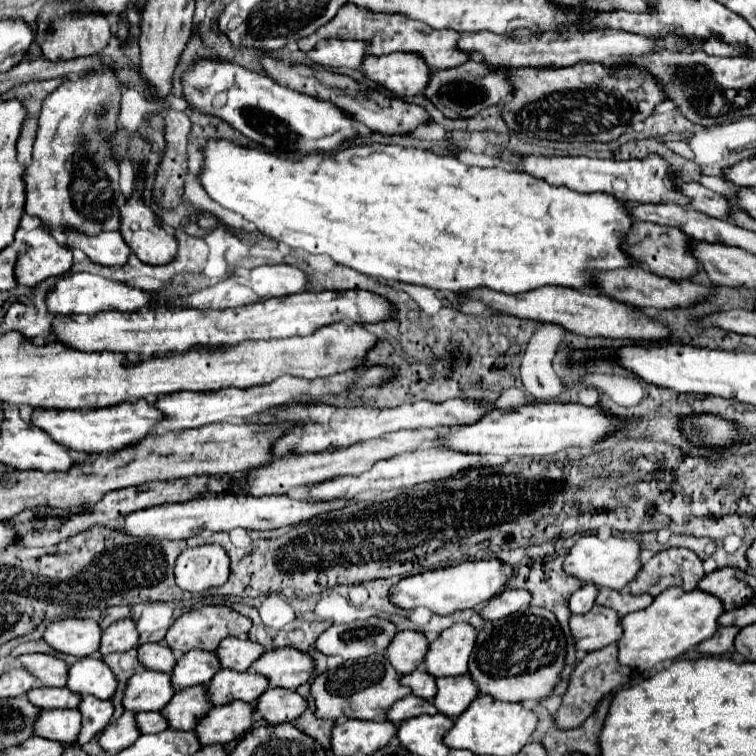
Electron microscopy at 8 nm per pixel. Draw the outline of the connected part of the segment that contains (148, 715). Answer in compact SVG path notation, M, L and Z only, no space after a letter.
M140 712L136 714L136 728L140 734L156 734L168 728L168 722L160 716L160 712Z

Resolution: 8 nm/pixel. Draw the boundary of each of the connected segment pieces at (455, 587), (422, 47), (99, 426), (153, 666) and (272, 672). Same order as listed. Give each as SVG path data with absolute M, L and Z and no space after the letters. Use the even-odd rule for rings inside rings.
M488 558L488 560L480 560L480 562L462 562L462 564L456 564L450 568L428 570L428 572L422 572L416 576L402 578L394 586L390 586L388 598L390 598L390 604L404 608L404 610L426 606L434 614L444 616L444 614L452 614L454 610L472 608L472 606L478 606L478 604L490 600L500 590L500 586L506 584L510 574L512 574L512 568L508 568L508 564L504 564L500 560Z
M352 4L342 6L340 12L328 24L318 28L312 36L302 38L298 42L298 48L308 52L310 48L314 48L316 42L326 40L326 38L364 40L364 42L368 42L368 54L372 54L372 56L382 56L382 54L390 54L390 52L414 52L434 70L454 68L454 66L460 66L462 62L466 62L470 58L466 52L460 52L456 48L456 40L460 38L458 32L432 30L432 28L428 28L428 24L408 20L402 14L376 14L376 12L370 12L370 10L360 10Z
M138 400L138 402L124 402L112 408L96 408L88 412L80 412L80 409L36 408L32 422L44 432L48 432L56 442L68 446L70 450L86 454L112 454L122 448L130 448L148 434L156 434L156 424L162 418L164 418L162 412L152 404L148 404L148 400Z
M140 644L138 646L138 660L144 668L156 672L172 672L174 668L174 654L166 644Z
M276 648L264 652L264 656L252 664L250 672L268 678L270 686L296 690L300 684L312 678L314 662L310 656L298 652L296 648Z

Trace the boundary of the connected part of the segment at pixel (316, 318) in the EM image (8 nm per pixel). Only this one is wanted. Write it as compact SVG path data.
M324 290L324 292L302 292L294 296L282 296L282 298L270 298L264 302L238 306L238 308L226 308L226 310L170 310L170 312L158 312L144 308L144 312L98 312L96 316L58 316L52 320L52 334L56 342L68 344L68 348L76 348L80 352L120 352L126 356L138 354L140 358L150 356L164 356L166 352L186 352L188 348L196 344L204 346L236 346L246 340L278 340L278 338L290 338L290 336L308 336L316 328L328 326L332 322L352 320L360 324L376 324L392 318L396 314L396 304L390 304L390 300L366 292L366 290Z

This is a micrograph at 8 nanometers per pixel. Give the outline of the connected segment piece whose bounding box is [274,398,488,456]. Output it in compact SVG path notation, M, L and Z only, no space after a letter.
M450 398L444 402L430 402L430 400L420 400L412 404L402 404L390 410L378 410L378 408L334 408L328 404L316 404L316 406L286 406L278 410L278 420L294 420L302 422L302 428L294 428L286 436L282 436L274 444L274 454L276 456L286 456L286 454L308 454L308 452L324 452L324 450L338 450L338 448L348 448L350 444L356 444L360 440L370 440L384 436L388 432L398 432L398 430L416 430L420 424L440 424L440 426L424 426L424 428L462 428L468 424L474 424L484 416L486 402L484 400L474 400L474 398Z

